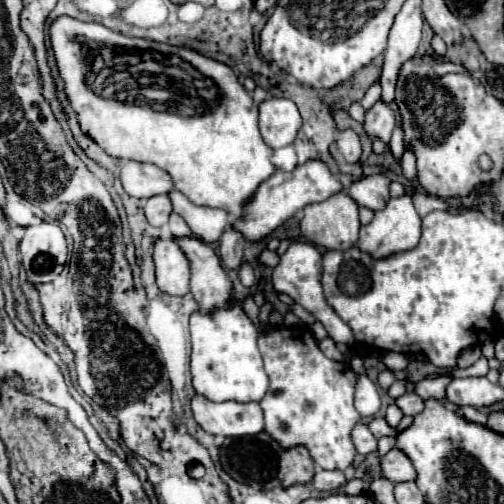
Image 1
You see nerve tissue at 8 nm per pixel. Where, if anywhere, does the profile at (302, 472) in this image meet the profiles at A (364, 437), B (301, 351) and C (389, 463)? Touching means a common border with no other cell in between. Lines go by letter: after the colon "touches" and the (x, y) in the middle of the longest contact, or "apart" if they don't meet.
A: apart
B: touches (306, 449)
C: apart

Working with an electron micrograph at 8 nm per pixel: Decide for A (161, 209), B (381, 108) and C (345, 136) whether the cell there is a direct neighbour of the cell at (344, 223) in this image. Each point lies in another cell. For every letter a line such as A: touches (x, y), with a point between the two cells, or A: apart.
A: apart
B: apart
C: apart

